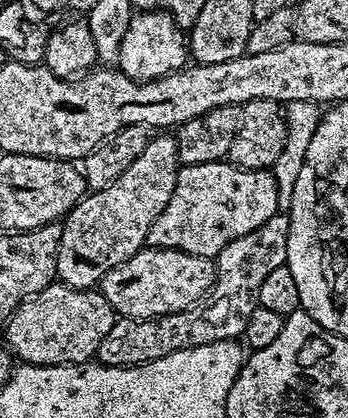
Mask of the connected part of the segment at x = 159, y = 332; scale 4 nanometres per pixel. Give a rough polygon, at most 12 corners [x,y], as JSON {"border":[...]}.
{"border":[[289,215],[233,238],[194,308],[116,319],[95,351],[137,366],[239,340],[284,267]]}

